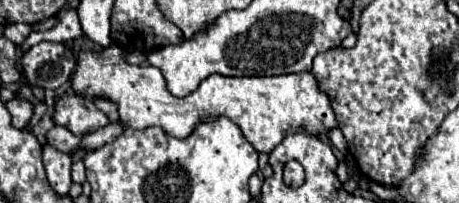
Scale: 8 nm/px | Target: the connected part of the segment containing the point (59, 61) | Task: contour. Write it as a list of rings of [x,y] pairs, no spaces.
[[[41,41],[23,55],[23,71],[27,83],[43,89],[57,89],[67,83],[75,71],[75,65],[77,59],[73,49],[65,43]]]

